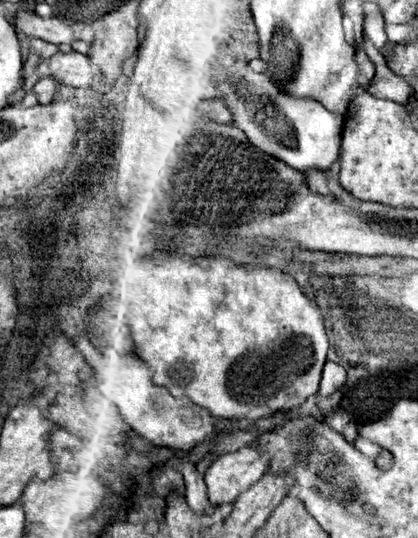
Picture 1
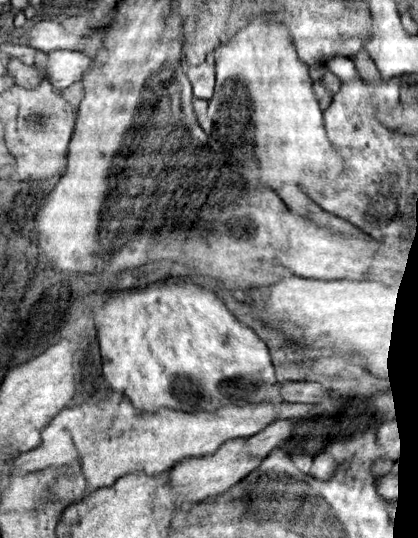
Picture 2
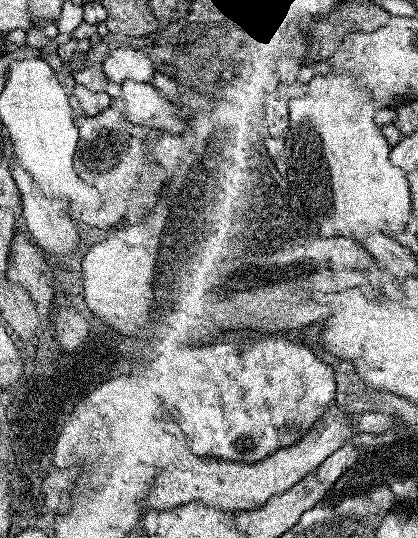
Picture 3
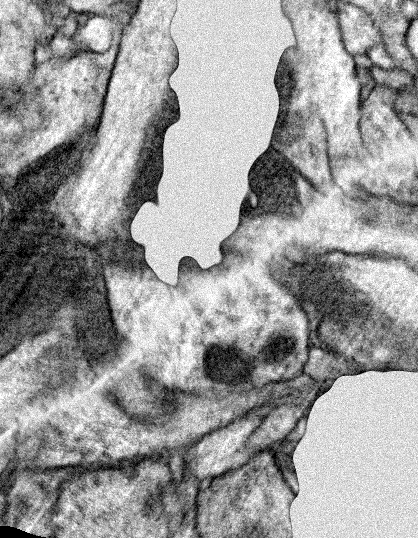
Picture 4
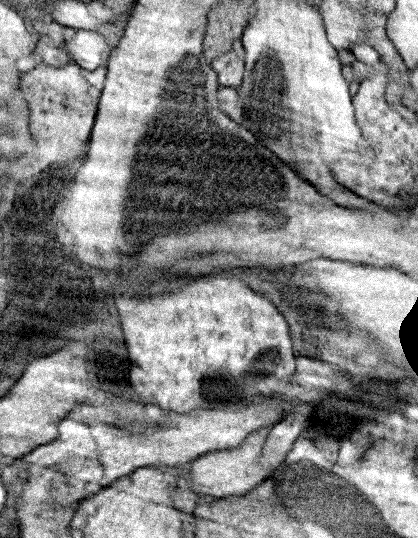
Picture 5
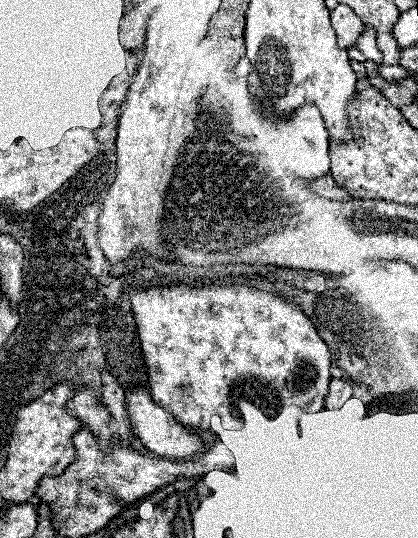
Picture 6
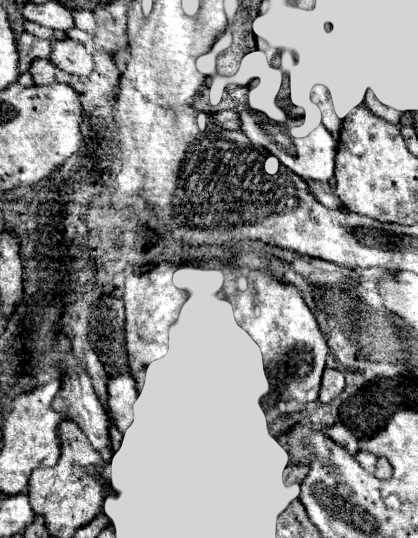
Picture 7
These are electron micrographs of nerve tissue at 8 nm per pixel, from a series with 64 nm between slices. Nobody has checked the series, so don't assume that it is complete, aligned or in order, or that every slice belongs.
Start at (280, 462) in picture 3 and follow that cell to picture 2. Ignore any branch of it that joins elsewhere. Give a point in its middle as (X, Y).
(100, 438)

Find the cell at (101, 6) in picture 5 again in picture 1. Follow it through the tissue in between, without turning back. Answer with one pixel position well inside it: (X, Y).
(84, 32)

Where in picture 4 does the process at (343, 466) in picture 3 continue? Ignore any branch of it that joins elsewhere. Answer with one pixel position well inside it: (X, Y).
(284, 419)

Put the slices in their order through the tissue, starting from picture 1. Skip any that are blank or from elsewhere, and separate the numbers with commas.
1, 7, 6, 4, 5, 2, 3

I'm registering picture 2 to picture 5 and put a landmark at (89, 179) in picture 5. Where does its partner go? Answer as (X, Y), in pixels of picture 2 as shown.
(69, 190)

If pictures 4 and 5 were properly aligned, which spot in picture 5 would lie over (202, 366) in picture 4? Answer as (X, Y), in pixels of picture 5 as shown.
(198, 388)

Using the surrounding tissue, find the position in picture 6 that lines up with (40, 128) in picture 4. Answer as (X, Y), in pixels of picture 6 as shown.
(50, 161)

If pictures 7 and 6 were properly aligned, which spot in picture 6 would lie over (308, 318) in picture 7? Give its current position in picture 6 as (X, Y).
(312, 327)

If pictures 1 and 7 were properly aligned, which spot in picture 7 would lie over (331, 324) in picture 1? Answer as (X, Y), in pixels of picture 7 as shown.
(329, 330)

